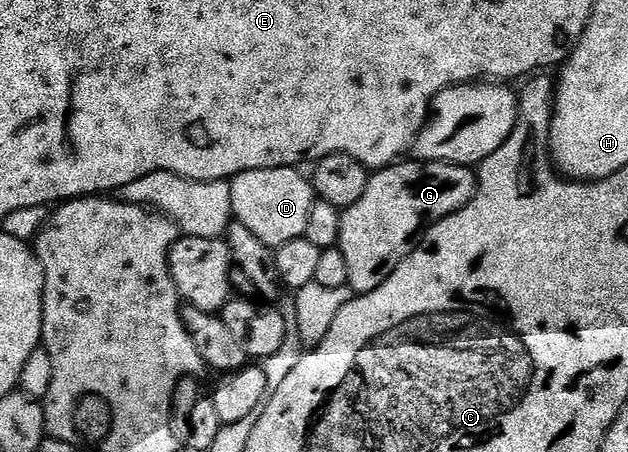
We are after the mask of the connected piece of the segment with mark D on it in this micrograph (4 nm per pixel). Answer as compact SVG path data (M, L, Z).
M298 167L262 168L237 174L230 181L233 194L233 216L271 249L280 248L293 238L305 236L309 210L315 205L316 195L312 181L299 173Z

